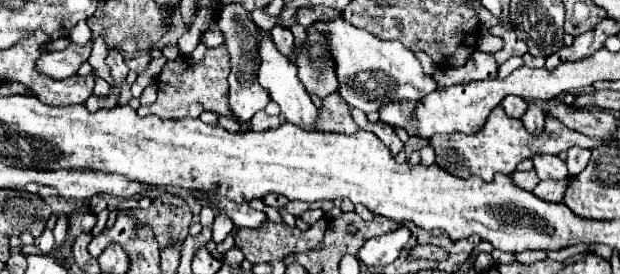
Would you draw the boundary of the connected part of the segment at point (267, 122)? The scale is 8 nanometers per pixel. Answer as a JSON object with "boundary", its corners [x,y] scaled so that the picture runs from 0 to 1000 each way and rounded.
{"boundary":[[[427,405],[415,409],[403,438],[406,474],[445,471],[452,460],[453,434],[447,423],[434,423]]]}

